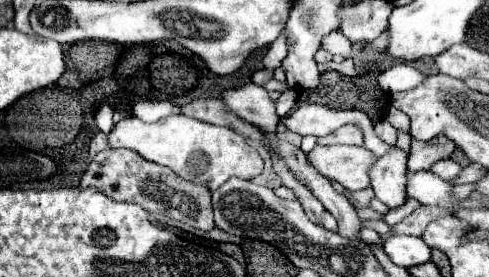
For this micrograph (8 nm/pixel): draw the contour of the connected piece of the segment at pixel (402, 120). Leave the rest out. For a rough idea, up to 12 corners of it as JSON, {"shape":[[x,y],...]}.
{"shape":[[389,105],[384,119],[393,127],[410,133],[410,119]]}

